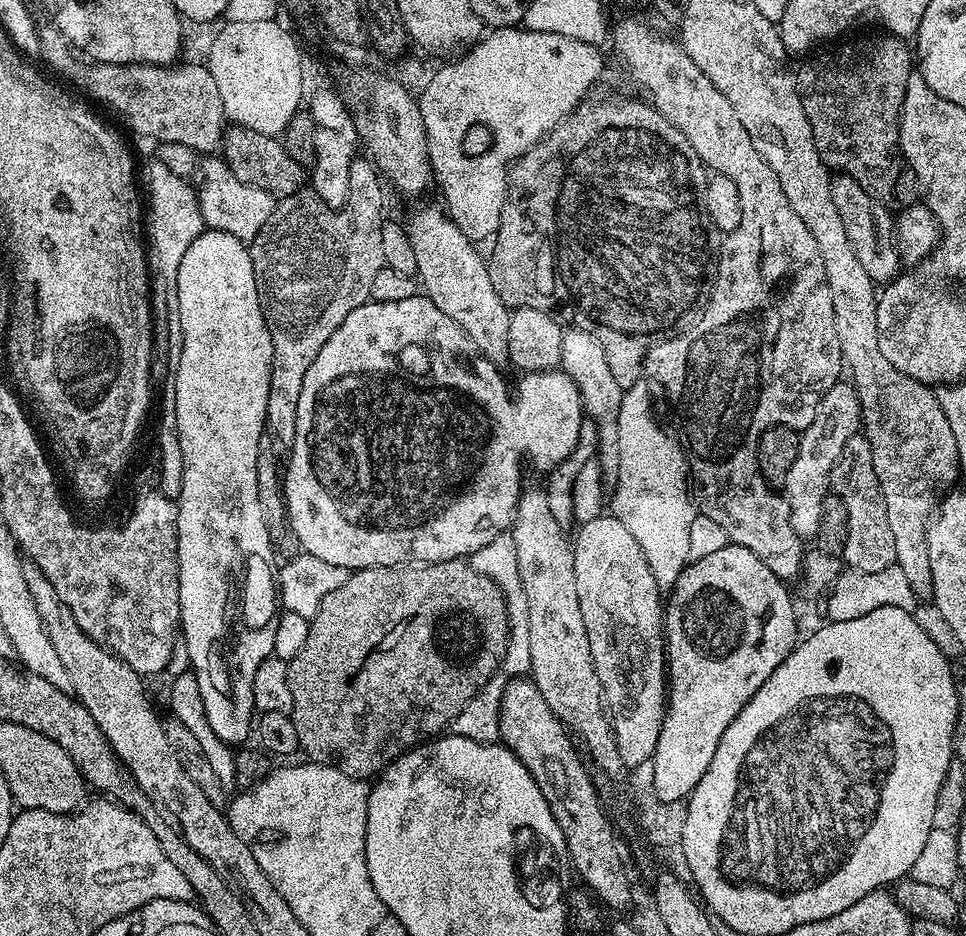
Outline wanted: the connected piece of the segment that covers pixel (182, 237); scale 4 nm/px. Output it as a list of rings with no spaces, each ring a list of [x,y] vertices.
[[[157,158],[145,166],[148,175],[148,234],[146,233],[146,259],[151,275],[164,287],[164,340],[168,343],[169,361],[175,362],[182,354],[182,314],[178,314],[178,266],[182,254],[190,250],[190,242],[206,231],[200,213],[198,192],[187,179],[174,174]]]

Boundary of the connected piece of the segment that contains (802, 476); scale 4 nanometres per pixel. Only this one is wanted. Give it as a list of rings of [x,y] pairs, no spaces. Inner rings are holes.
[[[837,382],[826,394],[826,398],[822,398],[810,426],[803,429],[798,458],[794,458],[794,466],[790,466],[790,474],[786,474],[786,482],[782,486],[792,515],[792,525],[800,537],[815,537],[818,518],[822,514],[822,502],[830,494],[834,462],[838,462],[842,446],[846,446],[850,437],[857,435],[861,424],[860,403],[855,388],[851,383]]]

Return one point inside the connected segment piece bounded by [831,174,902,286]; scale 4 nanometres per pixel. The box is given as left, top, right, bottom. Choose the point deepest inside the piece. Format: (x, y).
(870, 226)

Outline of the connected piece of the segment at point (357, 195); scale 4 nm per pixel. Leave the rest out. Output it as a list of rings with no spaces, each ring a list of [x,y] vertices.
[[[357,158],[351,166],[350,194],[348,195],[348,203],[343,210],[329,210],[326,205],[317,201],[316,193],[311,190],[301,190],[289,196],[281,196],[275,201],[270,218],[266,218],[266,226],[262,226],[262,230],[258,230],[256,237],[248,244],[248,253],[254,266],[254,278],[260,295],[260,307],[264,309],[264,321],[270,330],[270,342],[272,343],[272,373],[270,374],[270,398],[266,398],[266,418],[268,419],[266,428],[271,435],[273,432],[277,436],[275,439],[281,445],[283,445],[282,443],[284,446],[291,445],[296,433],[298,397],[302,395],[302,382],[306,379],[306,370],[310,370],[314,358],[318,358],[318,350],[322,350],[322,346],[326,346],[330,334],[334,334],[334,330],[338,330],[338,326],[342,326],[342,322],[346,322],[346,314],[350,314],[350,310],[354,310],[358,306],[369,303],[370,286],[374,282],[378,270],[382,270],[386,266],[382,254],[382,226],[386,223],[383,187],[385,188],[385,185],[371,159]]]

